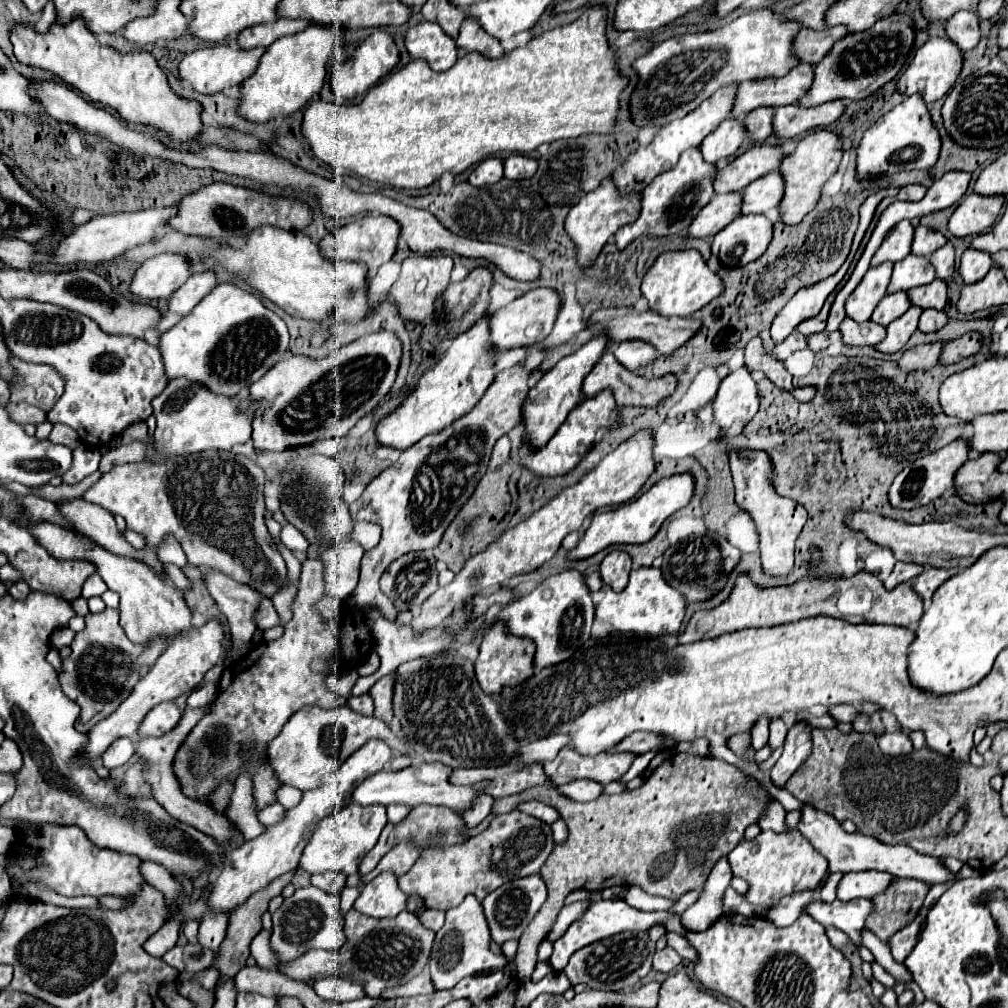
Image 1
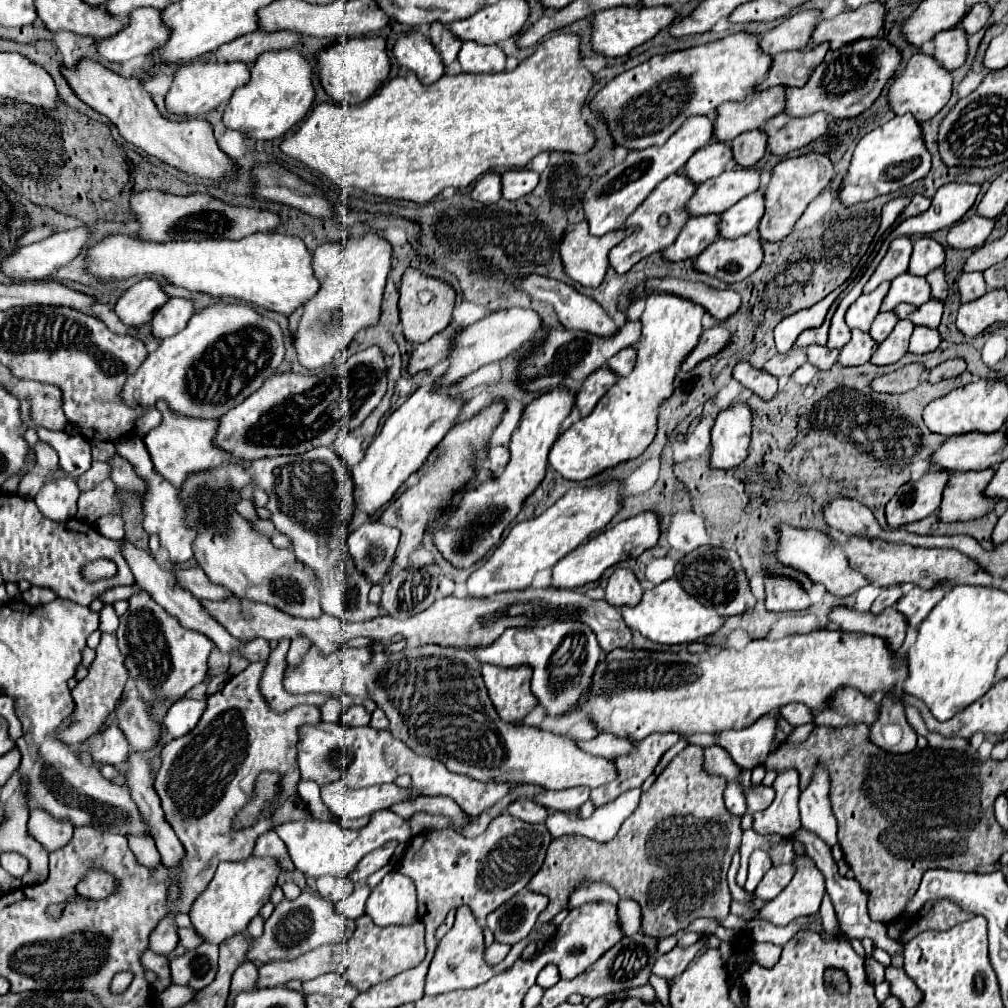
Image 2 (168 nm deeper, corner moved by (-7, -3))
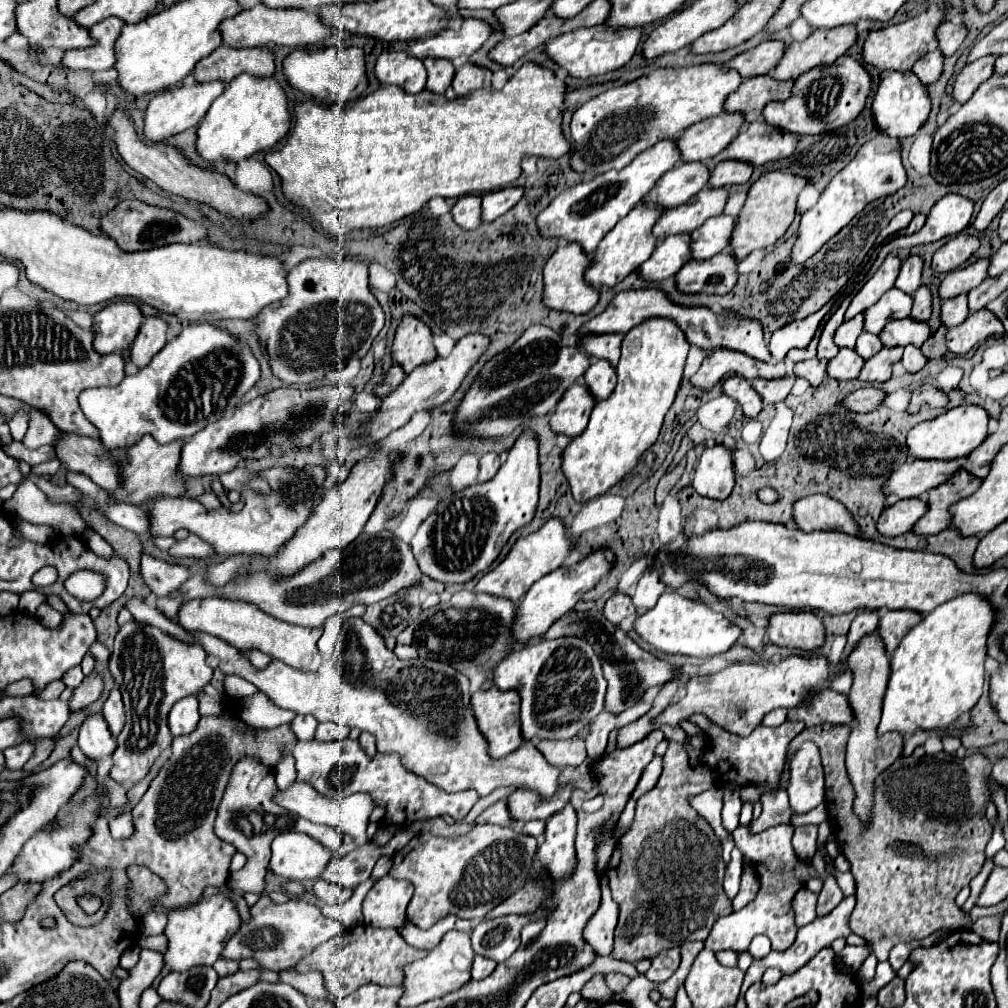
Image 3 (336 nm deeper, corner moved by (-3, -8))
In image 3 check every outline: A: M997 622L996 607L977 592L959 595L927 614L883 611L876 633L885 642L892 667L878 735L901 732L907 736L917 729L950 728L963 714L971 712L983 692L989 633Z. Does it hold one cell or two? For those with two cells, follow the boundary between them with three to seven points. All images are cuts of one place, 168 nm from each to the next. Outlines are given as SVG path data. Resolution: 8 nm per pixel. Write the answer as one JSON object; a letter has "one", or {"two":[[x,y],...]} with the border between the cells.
{"A":{"two":[[923,614],[918,623],[902,637],[891,656]]}}

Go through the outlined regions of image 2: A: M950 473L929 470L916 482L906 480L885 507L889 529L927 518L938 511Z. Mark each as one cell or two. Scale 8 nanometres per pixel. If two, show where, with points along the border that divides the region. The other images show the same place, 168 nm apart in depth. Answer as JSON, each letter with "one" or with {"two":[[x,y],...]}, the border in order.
{"A":"one"}

